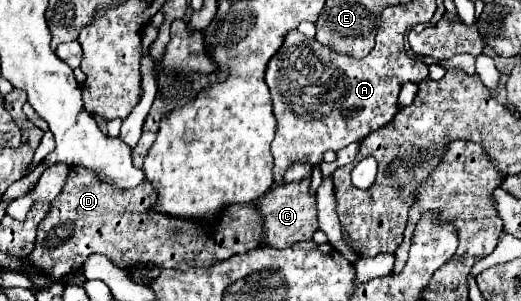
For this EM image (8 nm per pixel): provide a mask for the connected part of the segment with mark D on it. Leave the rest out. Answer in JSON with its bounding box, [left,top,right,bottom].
[29,166,261,278]

